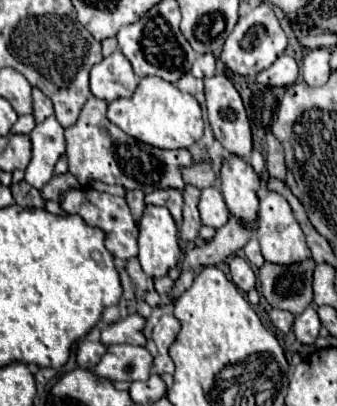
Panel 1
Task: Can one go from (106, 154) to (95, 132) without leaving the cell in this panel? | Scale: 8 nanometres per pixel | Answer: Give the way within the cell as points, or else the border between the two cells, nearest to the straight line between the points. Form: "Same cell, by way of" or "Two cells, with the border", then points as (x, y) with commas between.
Same cell, by way of (103, 154)

